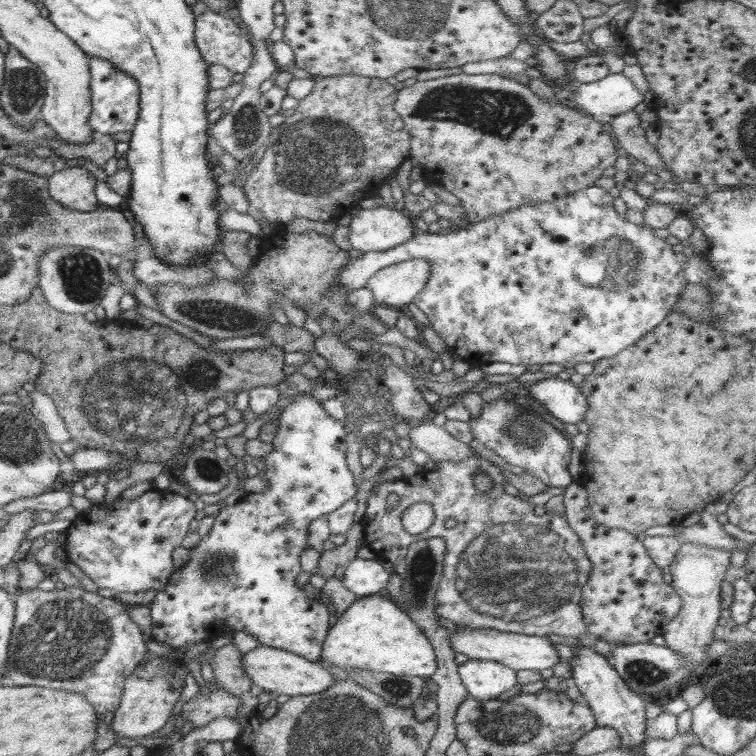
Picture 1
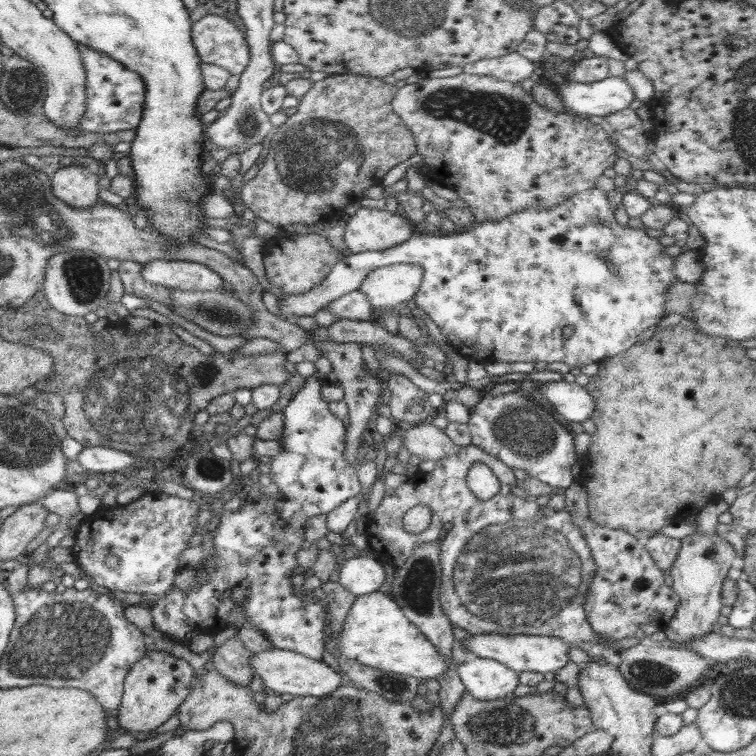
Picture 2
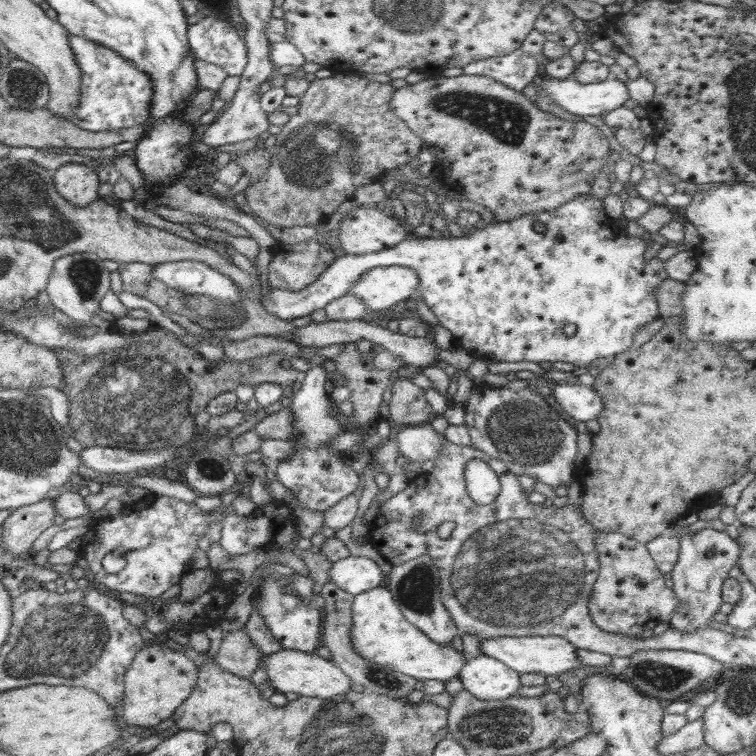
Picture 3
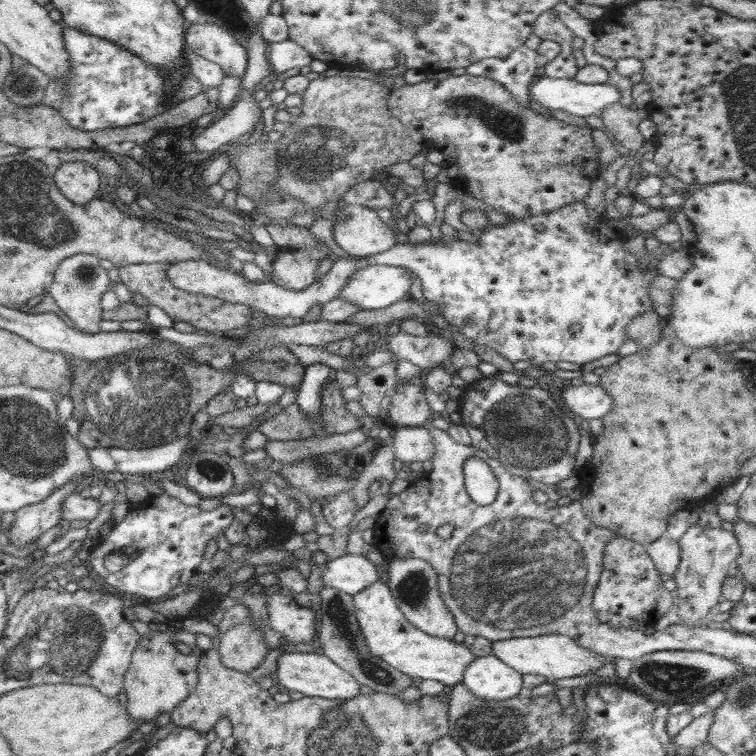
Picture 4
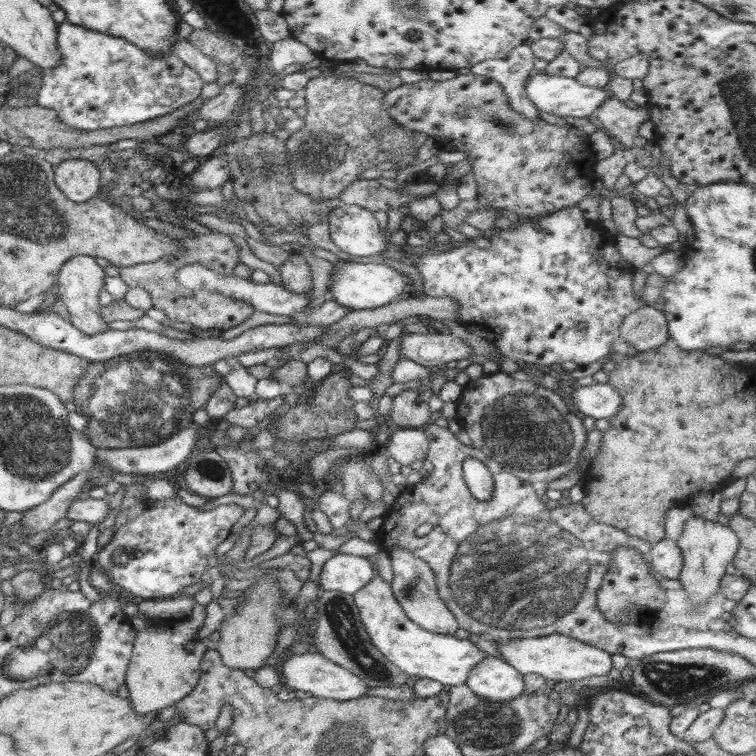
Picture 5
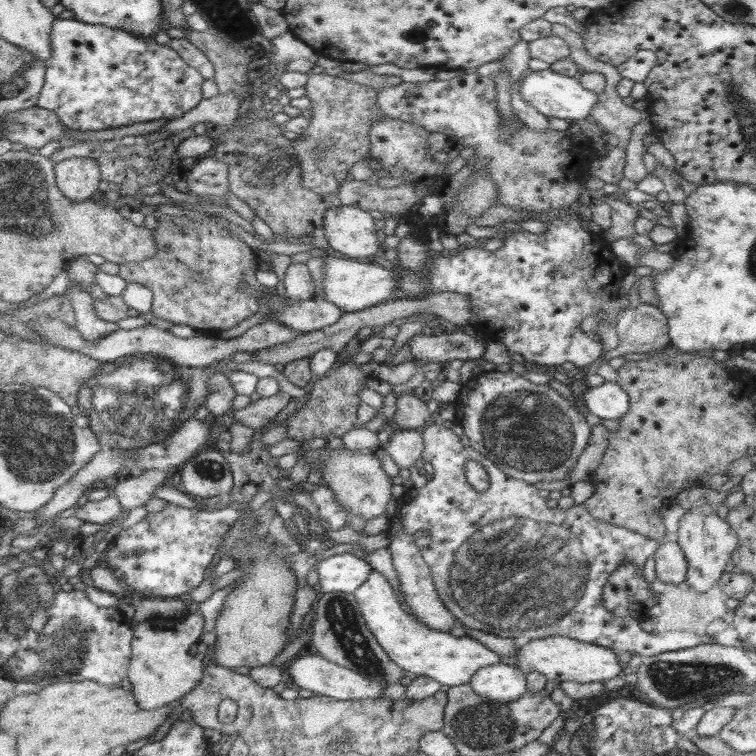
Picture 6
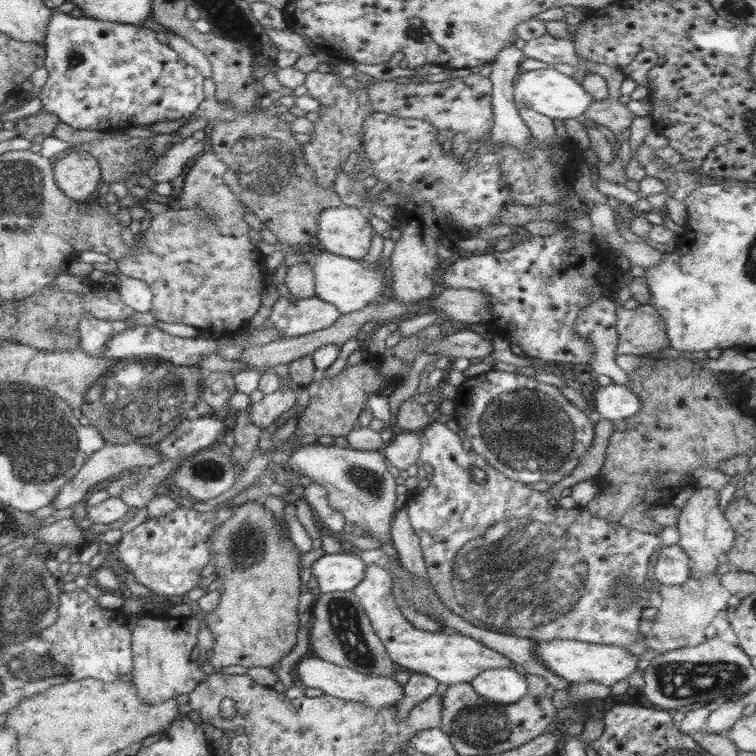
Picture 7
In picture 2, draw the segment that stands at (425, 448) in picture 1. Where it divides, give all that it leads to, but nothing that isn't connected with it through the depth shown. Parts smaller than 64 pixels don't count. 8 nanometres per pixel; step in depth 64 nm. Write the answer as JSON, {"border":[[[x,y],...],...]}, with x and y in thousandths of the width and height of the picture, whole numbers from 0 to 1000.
{"border":[[[554,560],[534,571],[534,593],[556,608],[579,610],[593,602],[606,599],[608,590],[601,587],[590,571],[571,560]]]}

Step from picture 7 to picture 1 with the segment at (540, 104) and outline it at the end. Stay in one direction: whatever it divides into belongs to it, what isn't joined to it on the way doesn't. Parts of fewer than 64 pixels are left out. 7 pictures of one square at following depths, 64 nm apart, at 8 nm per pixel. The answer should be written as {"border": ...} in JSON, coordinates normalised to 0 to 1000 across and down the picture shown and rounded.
{"border":[[[807,97],[782,110],[754,108],[754,114],[759,144],[783,155],[823,151],[839,146],[852,132],[847,119],[824,97]]]}

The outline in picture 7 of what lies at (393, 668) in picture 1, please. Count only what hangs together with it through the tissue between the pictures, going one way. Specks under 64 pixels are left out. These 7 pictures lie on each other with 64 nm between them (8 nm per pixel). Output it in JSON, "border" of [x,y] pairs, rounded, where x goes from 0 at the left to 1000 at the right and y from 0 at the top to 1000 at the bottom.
{"border":[[[497,746],[484,747],[479,769],[466,782],[476,792],[476,799],[481,803],[495,837],[507,851],[513,869],[532,886],[556,889],[571,894],[579,899],[579,903],[595,907],[622,903],[640,886],[681,885],[677,873],[610,837],[590,841],[586,836],[569,837],[552,833],[530,812],[519,786],[516,754],[508,750]]]}

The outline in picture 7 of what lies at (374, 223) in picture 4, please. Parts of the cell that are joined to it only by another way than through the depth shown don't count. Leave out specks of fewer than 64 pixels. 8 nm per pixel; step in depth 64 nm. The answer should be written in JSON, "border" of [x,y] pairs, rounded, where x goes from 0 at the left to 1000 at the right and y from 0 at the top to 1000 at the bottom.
{"border":[[[454,271],[446,275],[431,275],[421,284],[421,317],[429,325],[427,332],[439,336],[479,347],[481,339],[488,333],[495,308],[487,288],[471,274]]]}

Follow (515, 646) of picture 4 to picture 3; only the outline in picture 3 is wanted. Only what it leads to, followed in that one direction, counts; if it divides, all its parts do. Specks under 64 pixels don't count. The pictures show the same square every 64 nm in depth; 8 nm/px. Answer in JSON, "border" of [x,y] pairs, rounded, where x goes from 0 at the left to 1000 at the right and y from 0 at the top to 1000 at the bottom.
{"border":[[[690,841],[690,843],[660,843],[653,845],[639,845],[636,851],[640,868],[656,870],[665,876],[672,884],[683,886],[685,892],[714,892],[737,894],[754,886],[767,884],[770,876],[765,870],[765,860],[749,844],[741,841]]]}

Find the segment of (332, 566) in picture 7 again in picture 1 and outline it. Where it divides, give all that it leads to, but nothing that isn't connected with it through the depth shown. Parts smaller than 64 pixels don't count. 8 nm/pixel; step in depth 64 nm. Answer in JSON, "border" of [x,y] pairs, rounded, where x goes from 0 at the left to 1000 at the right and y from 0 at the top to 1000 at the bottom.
{"border":[[[470,738],[450,757],[455,775],[472,790],[509,784],[515,751],[496,739]]]}

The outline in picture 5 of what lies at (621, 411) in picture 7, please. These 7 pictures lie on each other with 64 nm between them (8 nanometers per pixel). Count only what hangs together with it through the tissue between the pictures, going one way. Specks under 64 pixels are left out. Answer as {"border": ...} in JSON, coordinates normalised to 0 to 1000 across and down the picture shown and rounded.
{"border":[[[804,507],[765,511],[754,522],[767,546],[788,556],[810,554],[824,537],[823,522]]]}

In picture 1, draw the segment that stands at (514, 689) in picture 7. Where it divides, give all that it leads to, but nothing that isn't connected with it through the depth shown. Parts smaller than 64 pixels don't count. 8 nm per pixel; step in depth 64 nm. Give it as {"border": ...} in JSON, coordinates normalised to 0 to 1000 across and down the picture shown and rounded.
{"border":[[[619,872],[607,880],[607,894],[620,921],[638,927],[659,925],[685,905],[684,889],[665,876]]]}

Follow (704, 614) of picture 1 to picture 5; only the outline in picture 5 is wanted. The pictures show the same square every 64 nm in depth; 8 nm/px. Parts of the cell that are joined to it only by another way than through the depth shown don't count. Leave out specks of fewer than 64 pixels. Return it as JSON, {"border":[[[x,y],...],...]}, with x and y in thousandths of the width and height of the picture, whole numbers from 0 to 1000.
{"border":[[[918,680],[918,684],[905,690],[905,700],[897,710],[896,721],[902,729],[905,742],[897,770],[913,784],[914,802],[930,802],[951,780],[952,769],[960,759],[960,750],[970,743],[976,731],[976,708],[950,689],[934,688]]]}

